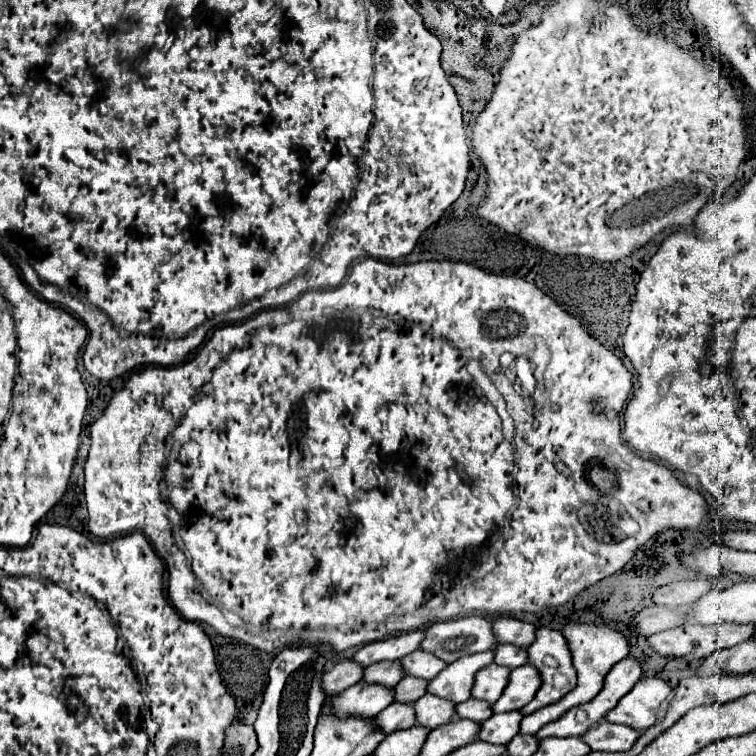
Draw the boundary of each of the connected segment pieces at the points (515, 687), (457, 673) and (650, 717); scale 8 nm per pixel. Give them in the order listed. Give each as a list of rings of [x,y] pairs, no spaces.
[[[528,663],[524,667],[516,667],[510,673],[510,681],[508,681],[502,697],[496,701],[496,705],[492,705],[492,709],[496,713],[522,709],[524,705],[528,705],[534,699],[534,695],[540,687],[542,687],[542,677],[534,665]]]
[[[484,651],[484,653],[460,657],[454,663],[446,665],[446,669],[440,671],[438,677],[430,681],[428,693],[434,693],[438,697],[446,697],[454,703],[462,703],[462,701],[470,699],[476,671],[484,669],[492,661],[494,661],[494,651]]]
[[[642,677],[634,689],[618,701],[618,705],[608,713],[606,721],[634,727],[636,731],[646,731],[656,723],[656,709],[672,693],[672,687],[660,677]]]

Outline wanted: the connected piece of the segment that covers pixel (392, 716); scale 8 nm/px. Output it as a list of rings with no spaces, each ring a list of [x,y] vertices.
[[[394,701],[382,713],[378,713],[374,719],[376,719],[376,725],[382,731],[392,733],[392,731],[398,731],[398,729],[414,727],[416,725],[416,711],[414,711],[412,703]]]

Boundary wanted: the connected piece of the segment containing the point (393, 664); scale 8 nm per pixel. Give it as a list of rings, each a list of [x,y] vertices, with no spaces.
[[[380,661],[364,671],[364,681],[382,683],[386,687],[394,687],[402,677],[406,677],[402,661]]]

